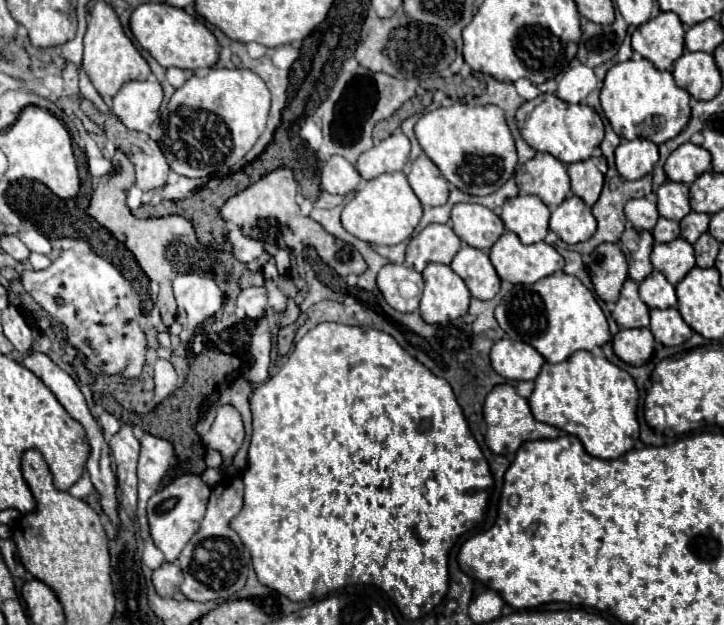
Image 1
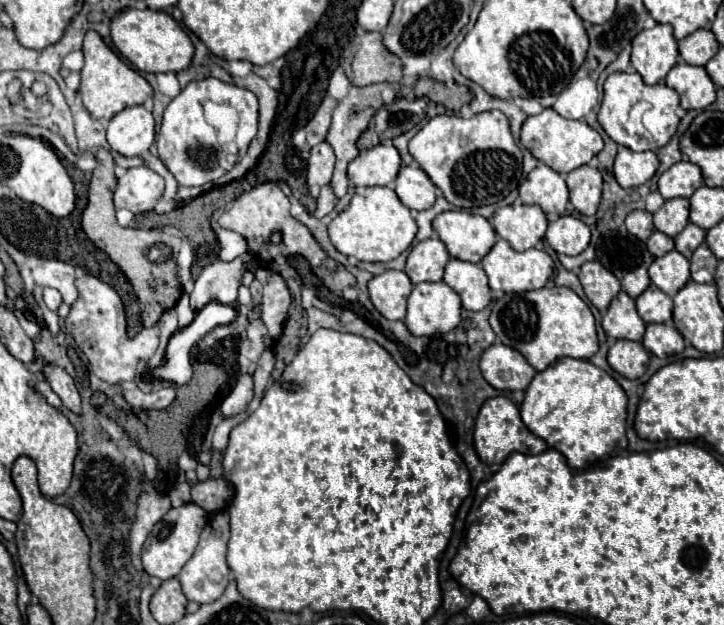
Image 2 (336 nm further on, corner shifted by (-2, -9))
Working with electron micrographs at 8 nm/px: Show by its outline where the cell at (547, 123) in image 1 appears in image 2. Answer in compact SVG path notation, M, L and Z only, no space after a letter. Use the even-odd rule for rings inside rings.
M545 108L537 116L529 116L523 122L521 128L521 144L541 162L551 166L559 174L567 174L583 164L589 164L589 160L603 150L603 138L597 130L593 130L585 120L569 120L559 116L553 108Z

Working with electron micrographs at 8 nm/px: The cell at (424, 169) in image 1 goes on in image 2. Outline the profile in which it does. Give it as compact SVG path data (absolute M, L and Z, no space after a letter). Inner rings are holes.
M415 164L403 166L395 178L395 194L409 210L427 210L435 202L435 184Z

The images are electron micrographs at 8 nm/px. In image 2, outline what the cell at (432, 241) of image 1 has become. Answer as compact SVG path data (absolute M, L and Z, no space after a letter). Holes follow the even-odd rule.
M429 238L413 246L407 256L405 274L413 284L419 282L439 282L443 278L443 268L449 260L449 252L439 238Z

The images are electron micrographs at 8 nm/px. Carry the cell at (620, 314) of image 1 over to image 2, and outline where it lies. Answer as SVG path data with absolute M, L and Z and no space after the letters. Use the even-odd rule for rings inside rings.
M623 290L611 302L607 314L603 316L601 326L603 326L605 334L609 338L615 338L615 340L625 338L625 340L639 342L645 334L645 322L637 314L635 300L629 298Z

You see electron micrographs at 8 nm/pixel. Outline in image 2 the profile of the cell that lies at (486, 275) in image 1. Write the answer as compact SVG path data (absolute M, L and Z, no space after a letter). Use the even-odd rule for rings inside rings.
M449 258L443 274L443 282L453 288L465 310L479 312L491 302L491 290L487 284L487 274L481 264L463 262L457 258Z

